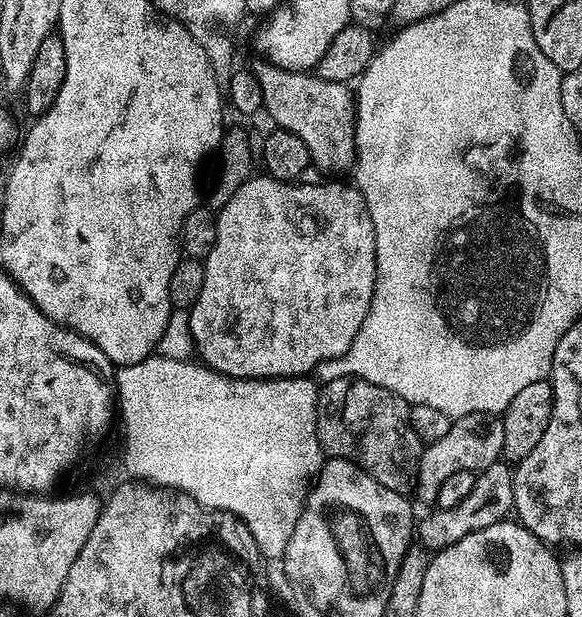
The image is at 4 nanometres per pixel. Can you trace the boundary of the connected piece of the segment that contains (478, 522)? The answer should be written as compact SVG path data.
M499 460L485 467L475 477L472 492L447 510L435 509L426 519L419 521L416 526L417 541L422 541L422 546L429 552L447 550L456 540L464 540L472 532L485 526L491 526L503 521L511 513L514 505L514 476L511 467L505 461Z

